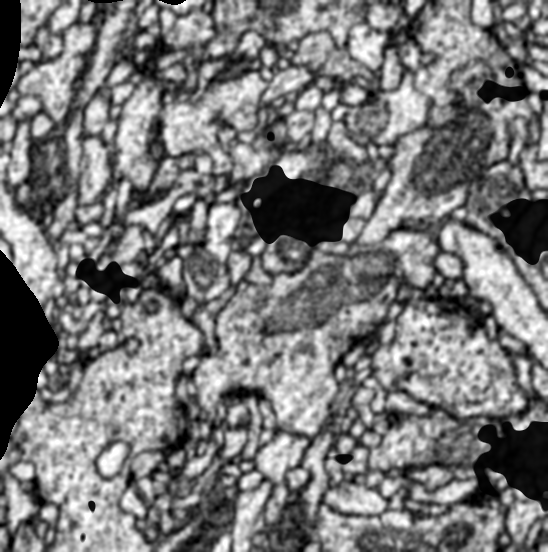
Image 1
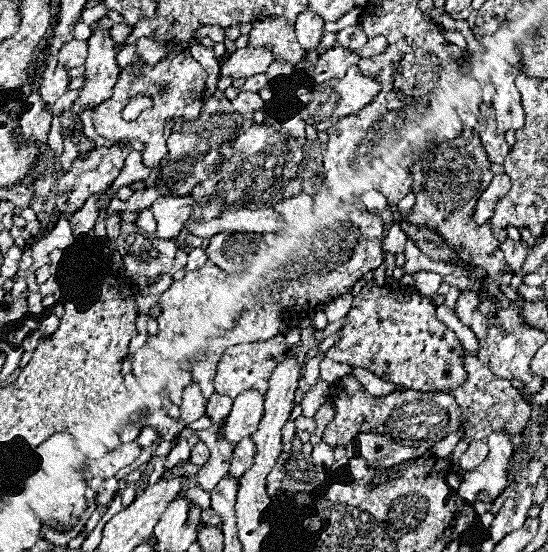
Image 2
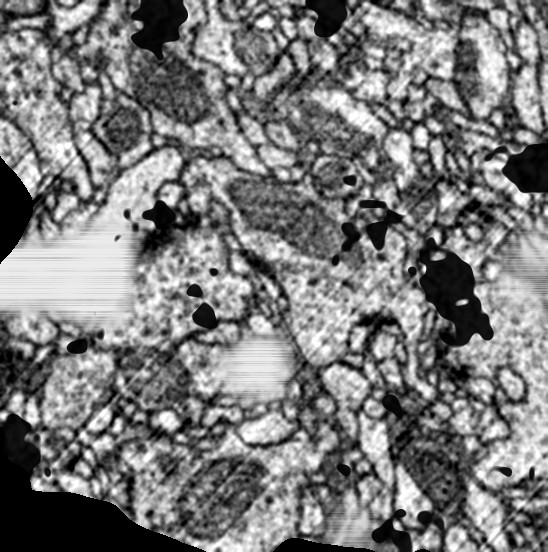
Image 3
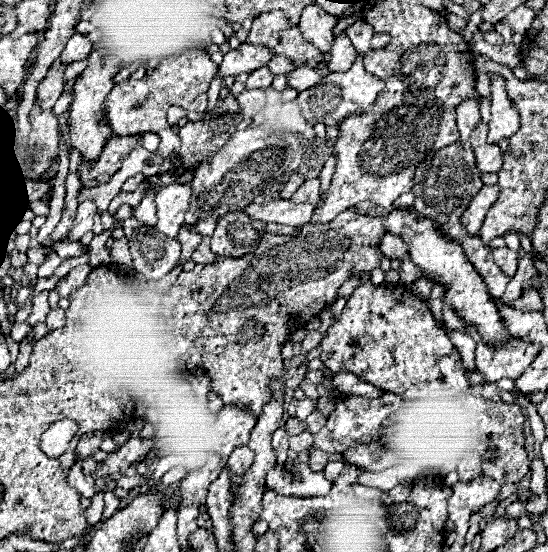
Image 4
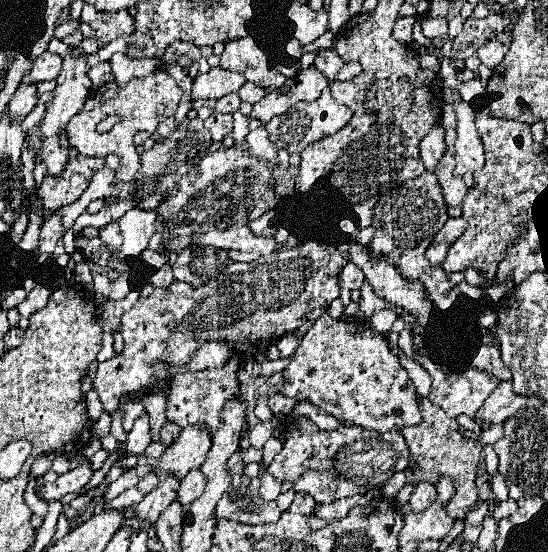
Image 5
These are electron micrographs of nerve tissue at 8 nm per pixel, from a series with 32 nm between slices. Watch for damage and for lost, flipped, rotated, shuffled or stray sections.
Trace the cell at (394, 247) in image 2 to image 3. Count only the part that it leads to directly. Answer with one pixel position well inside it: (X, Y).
(169, 195)

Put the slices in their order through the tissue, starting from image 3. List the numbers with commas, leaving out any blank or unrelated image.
3, 1, 4, 5, 2

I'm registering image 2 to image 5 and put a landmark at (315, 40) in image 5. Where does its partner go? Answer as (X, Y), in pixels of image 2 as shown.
(339, 17)

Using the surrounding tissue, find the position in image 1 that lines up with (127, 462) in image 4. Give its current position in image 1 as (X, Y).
(182, 484)

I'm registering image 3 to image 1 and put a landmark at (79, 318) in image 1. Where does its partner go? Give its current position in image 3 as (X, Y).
(543, 243)

